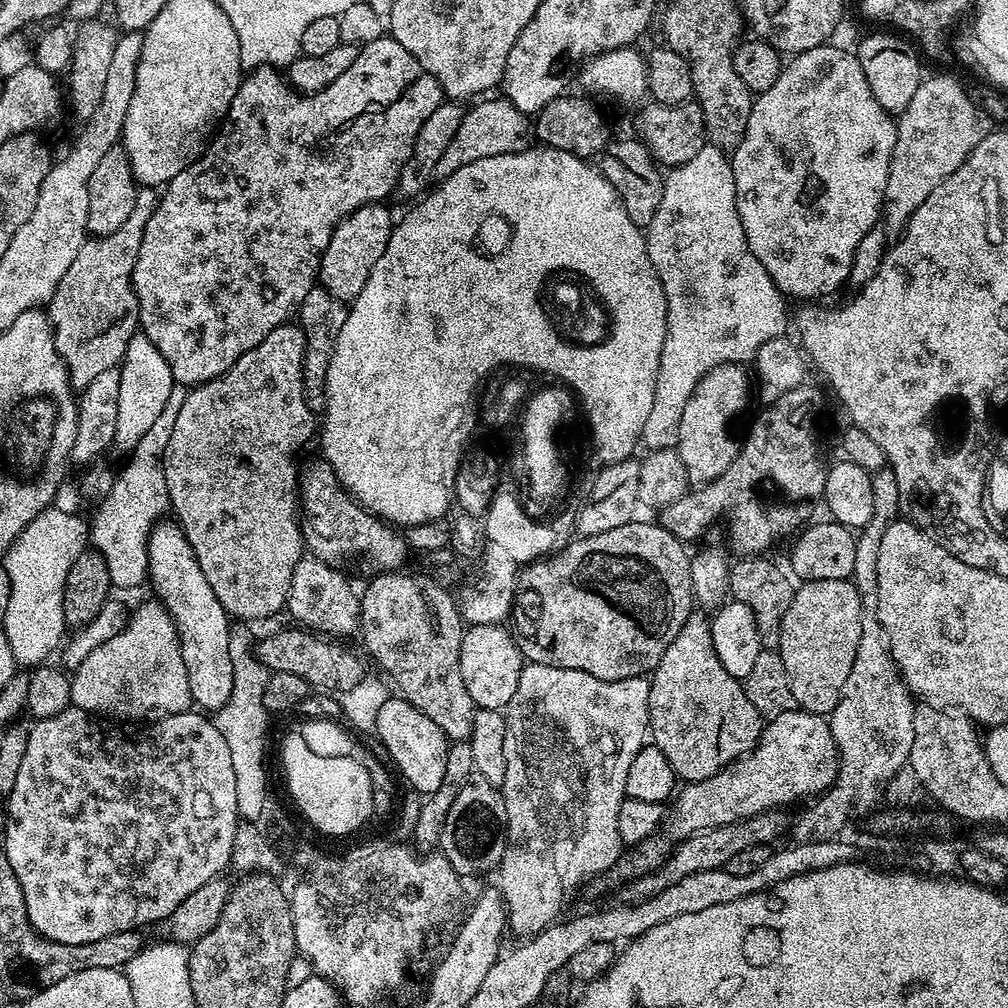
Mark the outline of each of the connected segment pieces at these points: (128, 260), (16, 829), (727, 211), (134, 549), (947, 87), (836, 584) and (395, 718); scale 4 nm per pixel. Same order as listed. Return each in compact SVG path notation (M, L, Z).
M119 230L109 236L85 239L46 305L48 322L52 325L52 341L76 390L84 389L90 378L119 365L124 359L128 339L138 324L132 271L140 238L136 234L123 234Z
M69 706L52 716L39 717L35 721L36 725L28 728L26 748L21 765L18 766L18 778L14 778L14 786L6 793L8 821L4 824L5 840L2 851L10 862L10 870L14 870L18 886L22 888L28 921L38 934L54 942L81 944L94 942L114 932L139 929L139 924L152 924L155 920L167 921L191 892L213 879L219 873L216 871L223 864L229 863L238 823L234 766L230 763L226 738L222 738L215 723L204 716L207 715L200 710L169 712L141 723L141 728L107 728L106 725L99 724L101 721L93 713Z
M705 142L702 150L698 150L698 154L694 154L694 158L690 158L690 162L677 164L669 172L672 173L664 180L660 201L657 202L653 212L651 209L650 219L646 224L646 250L650 254L650 262L654 266L654 270L662 282L662 290L666 294L666 326L668 327L668 333L662 342L662 358L658 366L658 378L654 382L654 403L650 406L650 418L646 418L646 426L642 426L642 434L640 435L643 447L646 446L645 449L651 451L663 448L675 449L678 442L678 422L682 422L682 410L686 410L686 402L690 402L690 394L694 394L698 382L702 382L702 378L710 370L714 370L714 366L722 366L723 364L747 365L749 362L755 361L758 350L763 344L771 340L781 339L787 333L784 331L787 328L789 331L790 328L790 308L788 312L787 306L784 305L786 303L784 293L778 290L778 286L770 278L766 266L762 266L762 262L758 262L758 258L754 258L754 254L746 242L746 234L742 230L742 222L738 218L734 170L729 153Z
M132 464L126 465L121 472L115 473L110 490L105 493L104 499L99 501L97 508L100 509L93 514L92 520L90 516L90 544L102 554L106 562L111 587L136 588L140 583L145 583L148 580L148 534L152 531L152 525L157 523L170 508L163 471L159 467L135 468Z
M928 76L919 84L914 99L897 119L897 130L894 154L891 156L890 174L887 176L887 186L884 191L884 228L889 235L898 236L903 233L908 218L922 206L926 198L941 185L943 181L954 174L964 164L965 160L977 148L980 142L993 131L994 122L985 109L979 108L971 93L950 76Z
M851 579L806 580L793 591L786 618L782 618L778 651L797 709L827 717L838 706L842 685L850 675L850 666L854 666L854 654L858 654L865 611L861 594Z
M399 698L382 701L380 709L375 709L375 714L376 732L380 735L389 758L404 775L405 782L414 791L422 792L421 794L438 790L446 772L446 758L450 745L448 737L442 734L442 730L438 730L438 726L434 726L434 722L430 722L430 718L426 718L426 714L422 714L422 710Z

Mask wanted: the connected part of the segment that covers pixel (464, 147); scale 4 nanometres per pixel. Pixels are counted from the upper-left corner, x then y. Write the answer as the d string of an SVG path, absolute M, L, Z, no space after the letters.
M498 96L496 100L488 100L492 98L486 98L483 100L486 100L482 102L483 100L477 101L478 103L476 106L472 108L468 108L463 116L462 122L459 123L458 126L458 134L454 134L454 138L450 138L450 146L446 146L446 154L442 154L442 158L438 158L438 162L436 163L436 173L435 175L437 177L443 178L446 176L449 176L450 174L454 174L454 170L458 170L462 166L466 166L470 162L478 162L478 158L490 158L494 154L510 154L511 152L522 152L525 148L529 147L530 141L533 139L534 136L534 128L531 124L531 121L529 120L529 117L527 116L527 113L518 111L516 107L512 103L510 103L508 100L504 99L503 97Z

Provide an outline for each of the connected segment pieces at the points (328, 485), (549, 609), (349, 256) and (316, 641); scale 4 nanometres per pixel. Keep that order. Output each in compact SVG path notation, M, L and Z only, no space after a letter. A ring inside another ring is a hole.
M323 458L308 460L298 468L298 519L300 533L304 536L305 549L313 557L326 564L340 566L343 560L360 560L360 568L367 574L394 572L405 567L410 555L408 541L395 527L389 526L381 517L368 511L364 505L352 498L351 492L345 492L340 485L338 474Z
M631 522L612 530L606 530L605 533L593 536L581 535L573 544L566 545L560 553L557 551L551 558L541 558L532 561L531 564L525 564L518 573L518 583L514 588L514 603L510 613L511 619L514 621L514 628L524 628L524 633L528 635L528 640L524 640L524 644L520 648L521 653L533 664L549 664L559 668L582 670L586 674L594 674L594 678L603 680L621 680L651 673L652 669L658 666L666 646L670 646L670 642L674 642L674 634L678 634L678 630L682 630L686 618L694 610L692 579L690 578L692 562L689 549L684 548L687 547L682 541L666 531L658 522L652 522L652 524Z
M384 202L358 206L353 212L342 217L332 229L326 250L320 256L318 284L334 298L351 302L358 294L362 294L362 286L366 286L366 278L370 278L374 262L382 258L382 250L386 250L386 242L390 242L394 215L392 216L388 206Z
M298 626L292 627L281 627L255 643L256 656L269 671L297 674L311 687L318 686L336 692L348 690L363 681L362 664L350 649L336 643L339 641L316 635Z

